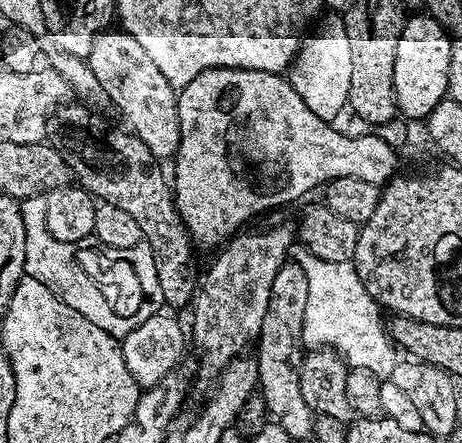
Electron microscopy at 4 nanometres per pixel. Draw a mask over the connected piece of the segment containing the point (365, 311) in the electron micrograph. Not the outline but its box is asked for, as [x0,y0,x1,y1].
[302,256,397,379]

